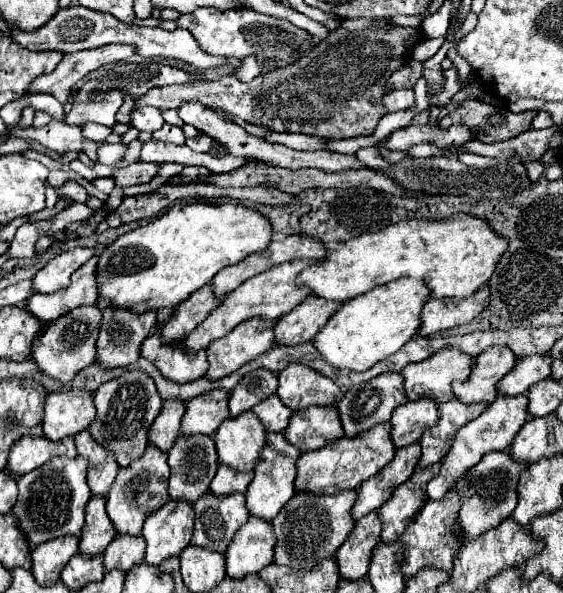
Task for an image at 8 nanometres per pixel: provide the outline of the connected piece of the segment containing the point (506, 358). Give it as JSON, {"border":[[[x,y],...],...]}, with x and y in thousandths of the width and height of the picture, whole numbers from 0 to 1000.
{"border":[[[869,585],[858,592],[847,605],[844,616],[837,619],[837,632],[829,642],[805,642],[805,663],[819,680],[851,680],[865,676],[876,680],[883,663],[879,663],[879,646],[901,632],[915,619],[915,599],[901,585]]]}

